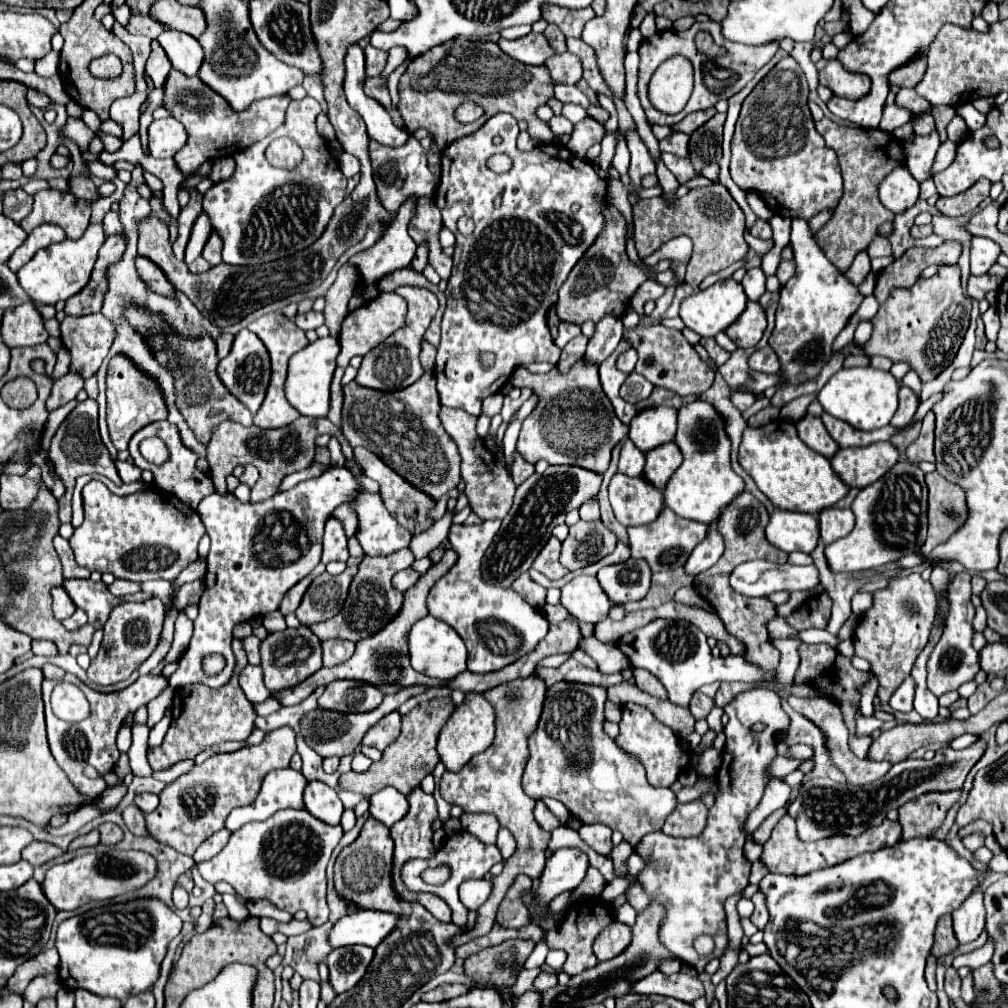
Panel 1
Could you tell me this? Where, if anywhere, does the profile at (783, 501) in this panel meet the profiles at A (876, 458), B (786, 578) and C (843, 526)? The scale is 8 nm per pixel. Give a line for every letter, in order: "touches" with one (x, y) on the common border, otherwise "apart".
A: touches (837, 475)
B: apart
C: touches (824, 509)

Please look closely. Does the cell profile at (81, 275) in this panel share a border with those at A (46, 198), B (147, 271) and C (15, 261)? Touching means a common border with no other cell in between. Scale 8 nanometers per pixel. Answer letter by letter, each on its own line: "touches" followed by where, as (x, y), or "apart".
A: touches (81, 236)
B: apart
C: touches (37, 251)

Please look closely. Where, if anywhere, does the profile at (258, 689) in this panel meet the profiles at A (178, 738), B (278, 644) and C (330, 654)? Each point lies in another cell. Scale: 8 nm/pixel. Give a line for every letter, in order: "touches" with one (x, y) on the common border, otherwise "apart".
A: touches (241, 686)
B: touches (263, 680)
C: apart

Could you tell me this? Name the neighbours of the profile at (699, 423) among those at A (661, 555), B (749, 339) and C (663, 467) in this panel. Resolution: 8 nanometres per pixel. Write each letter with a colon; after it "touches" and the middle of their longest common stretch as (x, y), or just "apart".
A: touches (685, 517)
B: apart
C: touches (678, 467)

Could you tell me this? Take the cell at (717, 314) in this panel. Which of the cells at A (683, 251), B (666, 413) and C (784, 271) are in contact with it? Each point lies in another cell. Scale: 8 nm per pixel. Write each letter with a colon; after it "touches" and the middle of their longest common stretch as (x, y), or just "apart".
A: apart
B: apart
C: apart

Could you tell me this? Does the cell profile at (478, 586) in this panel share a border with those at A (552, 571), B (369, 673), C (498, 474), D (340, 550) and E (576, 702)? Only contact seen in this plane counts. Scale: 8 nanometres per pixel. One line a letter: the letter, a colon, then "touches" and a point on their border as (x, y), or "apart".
A: apart
B: touches (440, 577)
C: touches (490, 520)
D: apart
E: apart

